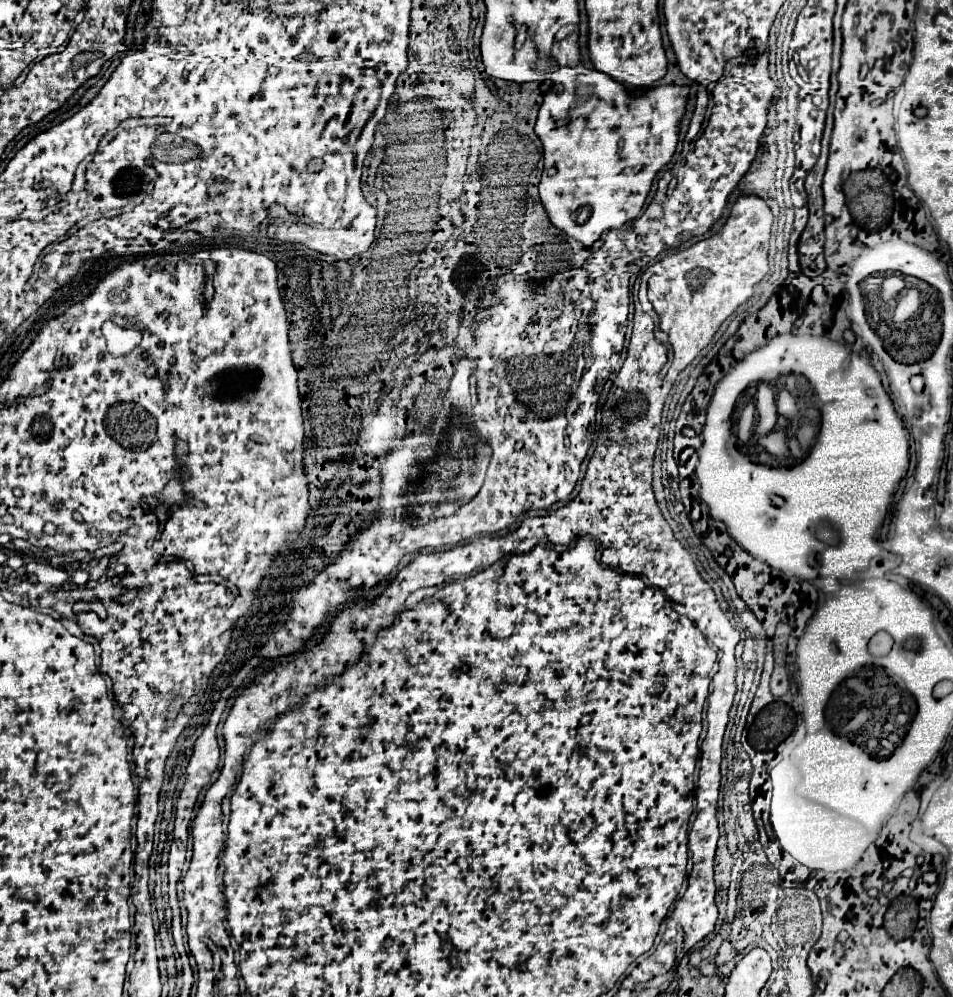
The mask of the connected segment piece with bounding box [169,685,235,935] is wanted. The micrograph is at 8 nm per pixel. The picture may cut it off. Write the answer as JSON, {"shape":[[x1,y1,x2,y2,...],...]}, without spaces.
{"shape":[[229,685,225,688,225,691,221,693,211,717,209,717,209,723,205,725,203,733,197,737,195,745,193,745,193,755,189,759,189,765,187,765,187,779,185,779,185,785,183,785,183,791,179,795,179,801,177,801,177,811,175,811,175,829,173,829,173,847,171,847,171,853,169,853,169,905,173,909,173,935,181,935,181,917,179,917,179,907,177,907,177,893,175,893,175,885,179,881,179,875,181,875,181,869,183,869,183,863,185,863,185,855,187,855,187,843,189,843,189,825,193,821,193,809,195,809,195,801,199,797,199,791,205,789,209,785,209,779,211,775,217,771,217,763,219,763,219,745,217,745,217,737,215,737,215,729,217,729,217,723,219,723,219,717,223,713,223,707,226,707,226,703,230,696,235,691,231,691]]}

